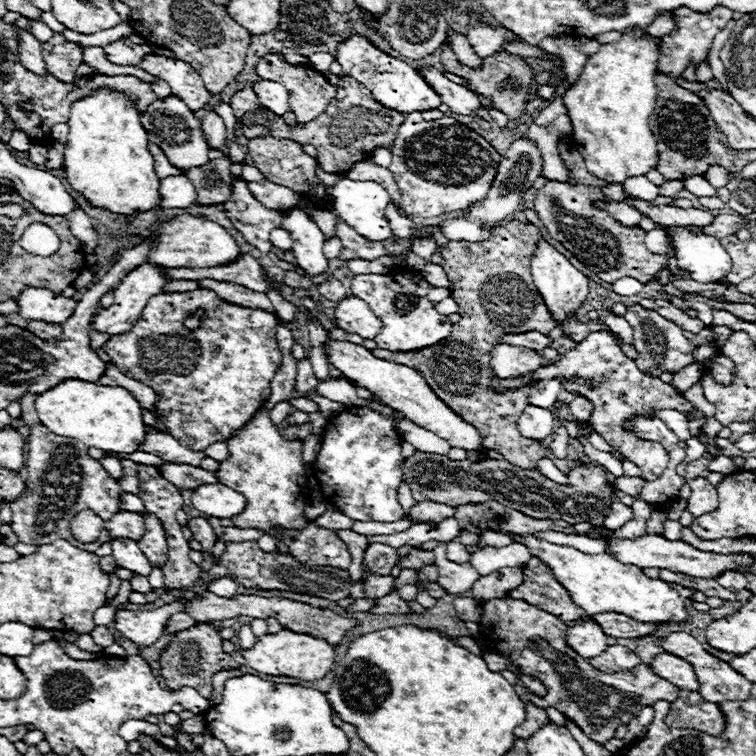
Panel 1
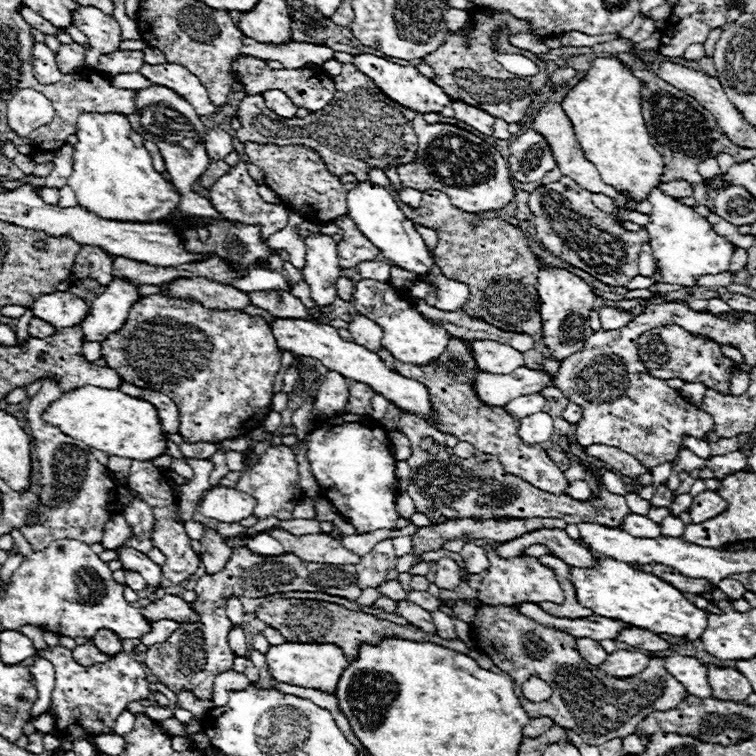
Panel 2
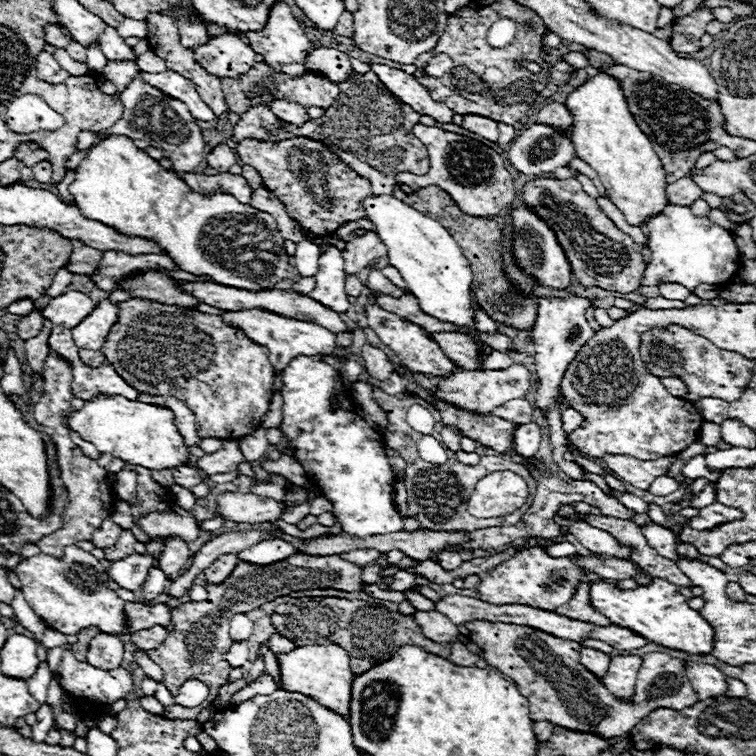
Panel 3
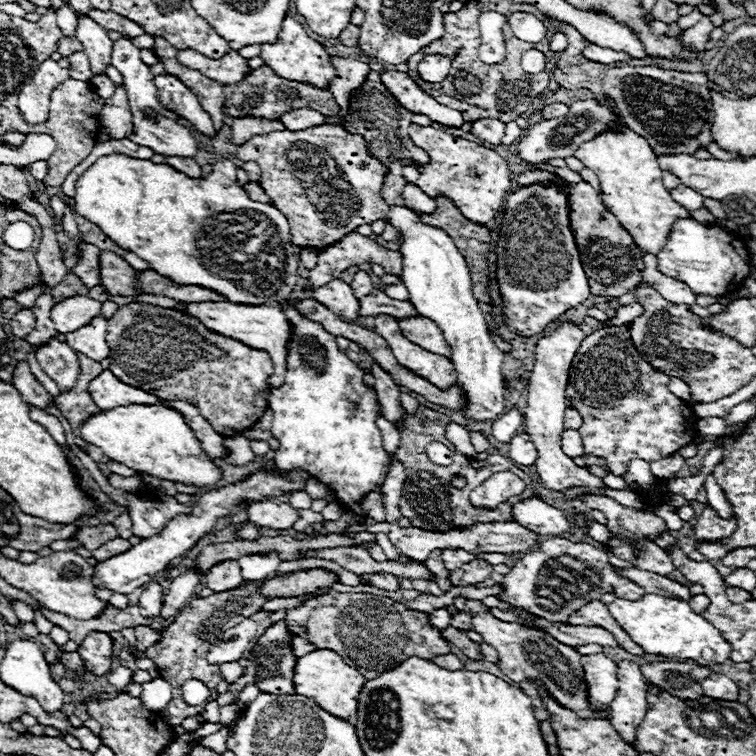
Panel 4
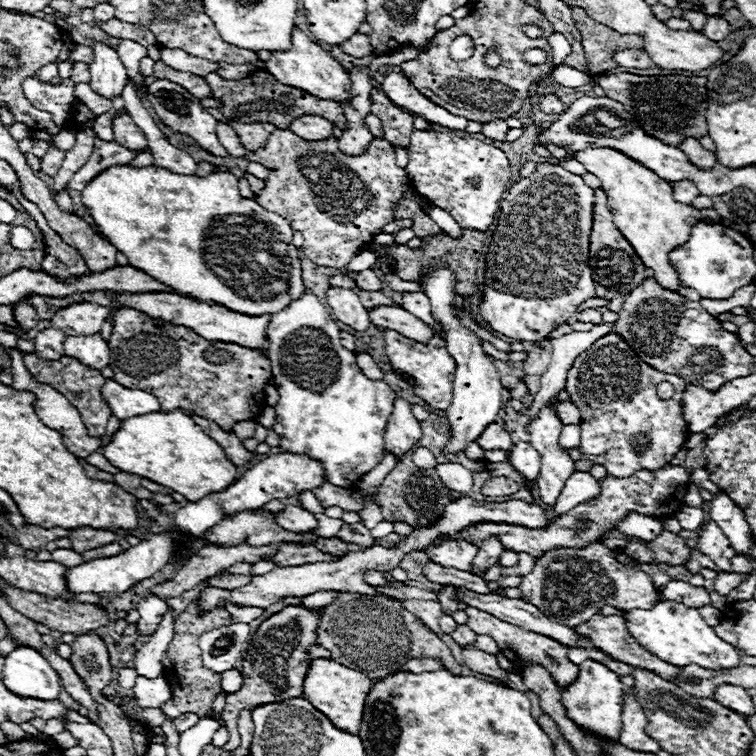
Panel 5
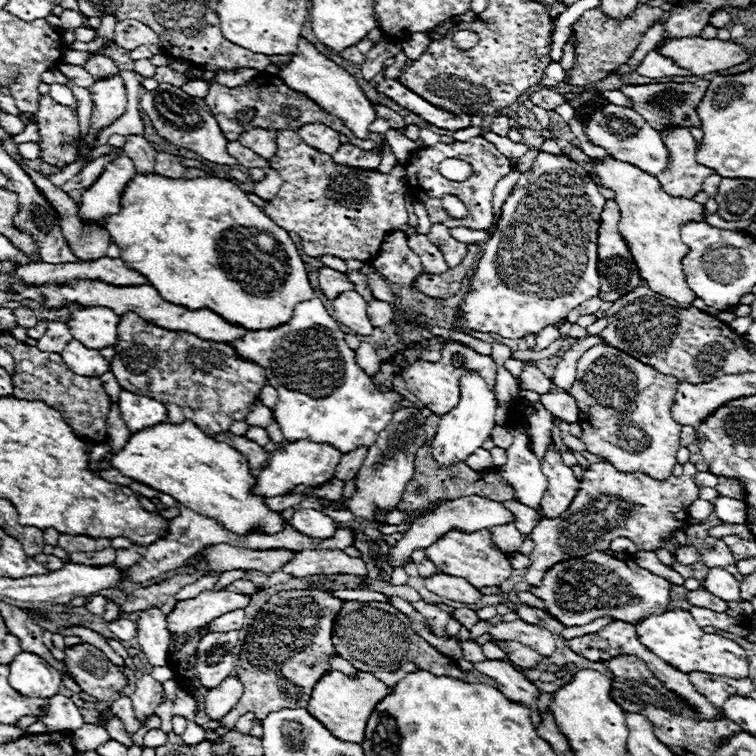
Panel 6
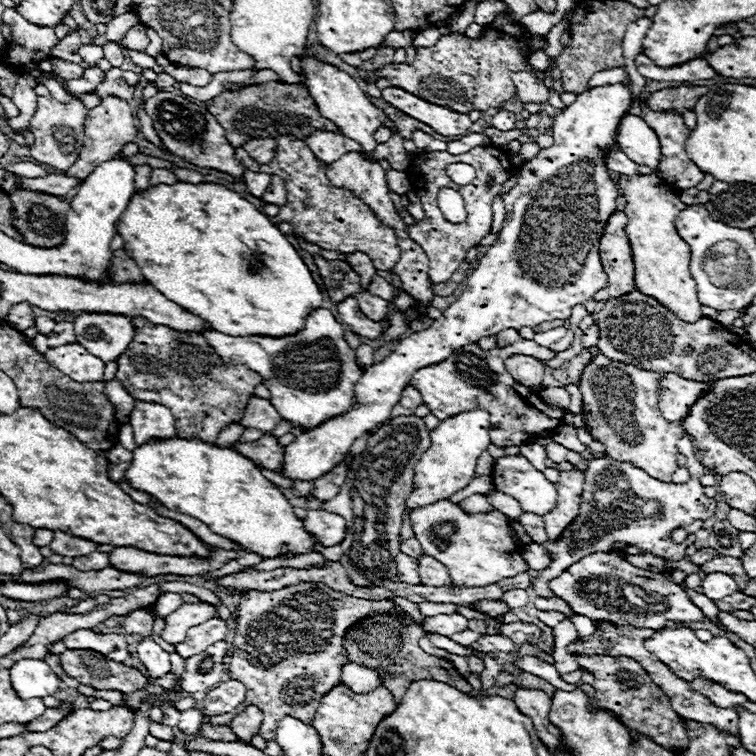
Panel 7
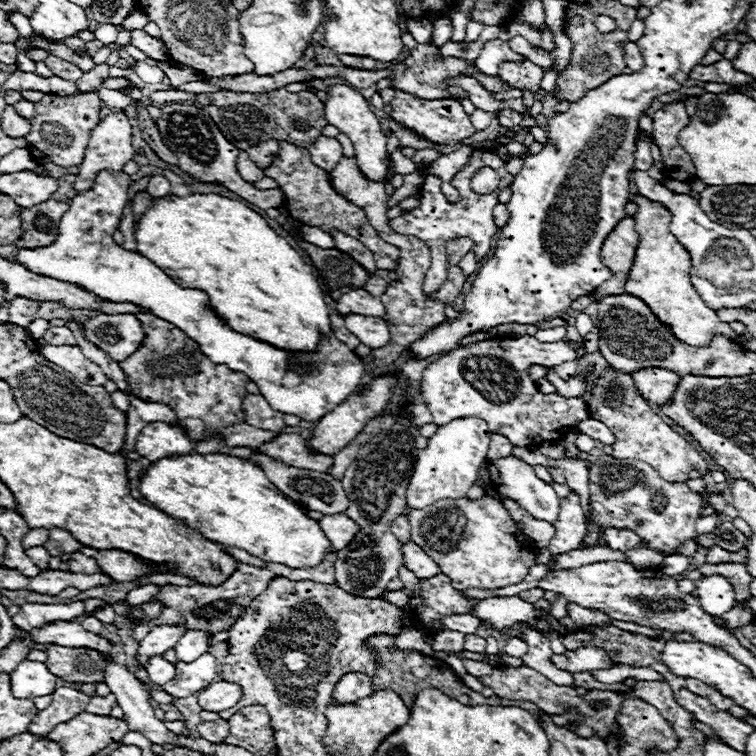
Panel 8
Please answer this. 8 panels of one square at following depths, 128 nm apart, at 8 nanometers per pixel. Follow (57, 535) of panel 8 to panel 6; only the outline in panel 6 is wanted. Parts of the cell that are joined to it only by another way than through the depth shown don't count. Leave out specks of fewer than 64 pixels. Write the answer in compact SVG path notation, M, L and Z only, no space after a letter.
M60 534L58 546L60 546L66 554L74 554L74 552L96 552L96 550L108 548L108 546L110 546L110 540L108 540L108 538L88 538L88 536Z

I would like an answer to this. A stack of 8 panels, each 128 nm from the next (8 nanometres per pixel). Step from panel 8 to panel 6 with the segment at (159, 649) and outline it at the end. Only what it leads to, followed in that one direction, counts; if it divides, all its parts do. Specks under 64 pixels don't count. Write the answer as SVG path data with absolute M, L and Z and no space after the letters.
M228 590L222 592L200 592L196 598L176 602L174 610L168 614L168 632L174 636L184 636L204 624L222 616L224 612L232 612L238 608L248 606L250 598L242 594L234 594Z

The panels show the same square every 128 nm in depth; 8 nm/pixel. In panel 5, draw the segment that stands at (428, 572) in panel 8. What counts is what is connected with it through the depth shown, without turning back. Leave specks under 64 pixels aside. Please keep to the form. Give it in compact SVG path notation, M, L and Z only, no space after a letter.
M454 586L454 596L458 598L458 602L480 608L484 612L492 612L492 616L498 616L500 620L508 620L508 624L516 624L520 628L528 628L544 636L552 636L554 640L560 640L560 644L572 646L578 640L574 628L548 620L534 604L528 604L524 600L500 598L496 594L476 594L474 590L468 590L464 586Z

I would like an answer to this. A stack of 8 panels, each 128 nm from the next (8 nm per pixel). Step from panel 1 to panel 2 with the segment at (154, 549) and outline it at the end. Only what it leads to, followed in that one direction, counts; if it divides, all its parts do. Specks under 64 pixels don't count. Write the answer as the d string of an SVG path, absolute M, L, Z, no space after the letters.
M138 498L126 506L124 518L126 518L128 526L132 528L132 536L130 536L130 540L126 540L124 546L134 548L138 552L148 552L152 548L152 542L150 542L150 530L154 524L152 508L144 500Z

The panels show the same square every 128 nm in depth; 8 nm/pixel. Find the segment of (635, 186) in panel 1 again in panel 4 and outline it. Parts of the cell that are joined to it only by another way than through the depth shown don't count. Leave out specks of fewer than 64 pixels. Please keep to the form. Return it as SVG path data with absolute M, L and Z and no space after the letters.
M694 218L678 220L672 227L666 246L658 252L658 270L670 278L686 282L696 294L726 296L740 290L750 272L750 256L744 242L722 230L718 224L700 224Z

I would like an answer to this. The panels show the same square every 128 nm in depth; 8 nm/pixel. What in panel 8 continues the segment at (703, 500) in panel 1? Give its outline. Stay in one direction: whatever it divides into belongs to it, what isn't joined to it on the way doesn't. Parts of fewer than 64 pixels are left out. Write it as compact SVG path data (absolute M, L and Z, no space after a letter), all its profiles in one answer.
M702 564L698 570L702 576L728 576L728 580L732 580L732 586L736 588L736 606L744 608L744 602L750 598L748 586L752 582L752 576L748 574L744 564Z

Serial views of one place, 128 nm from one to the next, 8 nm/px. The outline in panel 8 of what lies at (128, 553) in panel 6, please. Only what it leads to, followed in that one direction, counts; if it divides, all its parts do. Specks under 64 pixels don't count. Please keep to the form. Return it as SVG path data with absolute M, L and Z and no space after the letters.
M100 550L94 558L96 558L100 572L110 576L116 582L132 582L140 574L152 574L152 570L148 566L144 566L140 560L136 560L124 552Z

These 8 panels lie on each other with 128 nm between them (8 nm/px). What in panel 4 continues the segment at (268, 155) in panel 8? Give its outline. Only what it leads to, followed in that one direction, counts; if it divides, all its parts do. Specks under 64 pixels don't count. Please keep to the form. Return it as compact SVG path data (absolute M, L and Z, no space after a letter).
M246 116L246 118L234 118L230 130L232 130L232 142L240 146L240 144L248 142L252 136L284 130L284 124L278 120L262 120L262 118Z

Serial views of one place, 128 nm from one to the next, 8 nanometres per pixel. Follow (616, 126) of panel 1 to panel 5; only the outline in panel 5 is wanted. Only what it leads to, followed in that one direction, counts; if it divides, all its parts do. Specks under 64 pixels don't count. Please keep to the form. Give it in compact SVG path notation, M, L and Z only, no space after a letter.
M586 148L576 152L576 160L586 166L588 172L602 180L604 192L608 194L610 208L614 214L616 228L626 236L632 244L644 266L652 272L652 278L660 288L676 292L680 286L680 278L674 266L668 260L668 254L686 244L690 238L692 224L702 220L700 210L690 204L680 204L672 198L672 188L668 182L658 178L652 170L634 162L632 158L616 152L612 148Z

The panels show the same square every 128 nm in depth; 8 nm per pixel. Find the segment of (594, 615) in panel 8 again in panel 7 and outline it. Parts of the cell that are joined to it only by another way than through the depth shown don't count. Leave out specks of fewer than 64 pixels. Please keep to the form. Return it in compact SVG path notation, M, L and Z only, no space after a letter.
M536 596L536 598L534 598L534 606L536 606L538 610L542 610L542 612L554 610L554 612L562 612L564 616L576 616L576 614L572 612L570 604L566 604L566 602L560 600L560 598L540 598L540 596Z

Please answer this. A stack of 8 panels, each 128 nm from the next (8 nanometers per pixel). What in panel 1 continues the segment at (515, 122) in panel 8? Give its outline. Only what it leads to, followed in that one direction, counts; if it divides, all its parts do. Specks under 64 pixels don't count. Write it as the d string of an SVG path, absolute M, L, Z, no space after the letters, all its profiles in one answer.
M422 68L420 72L424 72L424 76L432 84L432 88L436 88L436 92L440 92L440 98L444 100L446 106L450 106L452 112L464 114L464 116L474 116L484 108L470 90L466 90L464 86L460 86L456 82L446 80L438 70Z

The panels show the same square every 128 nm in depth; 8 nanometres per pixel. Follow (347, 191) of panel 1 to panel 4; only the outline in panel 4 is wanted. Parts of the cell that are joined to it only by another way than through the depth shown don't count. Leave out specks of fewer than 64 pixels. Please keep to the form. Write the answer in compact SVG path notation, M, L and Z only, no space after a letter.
M390 208L388 220L404 236L400 252L404 256L402 282L410 292L410 302L420 316L428 316L442 330L446 344L452 348L452 364L456 368L456 384L464 390L464 416L474 422L496 420L504 414L502 390L502 360L504 352L494 346L486 332L486 318L482 316L476 298L472 296L470 270L464 256L454 246L454 240L440 228L430 228L416 220L410 208Z

